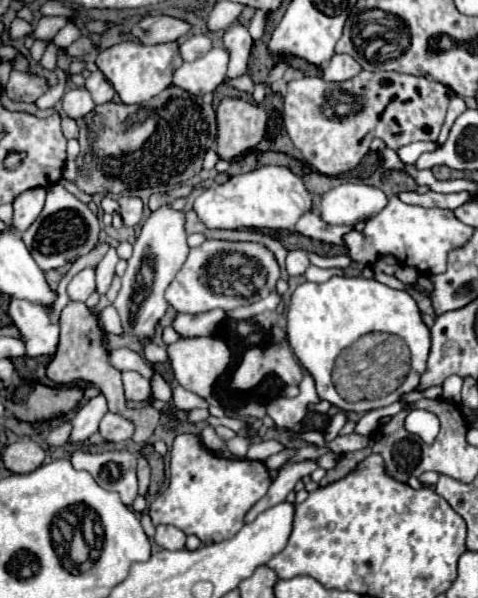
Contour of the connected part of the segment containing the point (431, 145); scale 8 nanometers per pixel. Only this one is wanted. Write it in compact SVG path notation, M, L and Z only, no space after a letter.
M413 142L413 144L407 144L403 148L397 150L399 158L405 162L405 164L415 164L415 160L423 154L423 152L433 152L437 150L439 144L437 142Z

